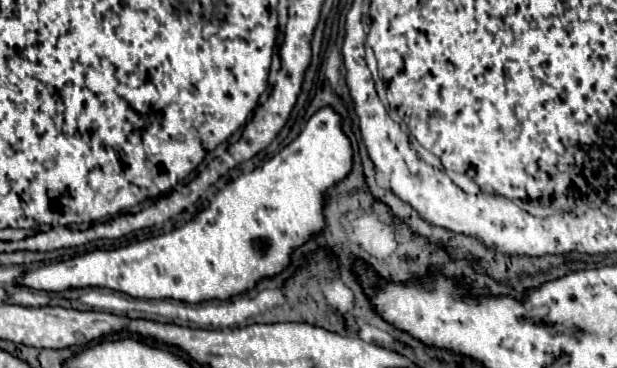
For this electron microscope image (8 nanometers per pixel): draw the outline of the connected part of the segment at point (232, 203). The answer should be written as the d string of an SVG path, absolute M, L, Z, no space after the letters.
M324 106L308 120L306 128L298 134L296 140L292 140L286 148L282 148L274 158L264 162L260 168L242 174L240 178L230 182L206 210L202 210L182 228L130 244L126 248L94 250L58 264L26 270L18 278L18 284L46 292L100 286L124 292L132 298L172 298L190 304L214 298L228 300L230 296L244 294L246 290L254 288L258 280L274 278L276 274L284 272L290 264L292 252L298 246L306 244L310 238L322 234L322 230L326 228L322 214L326 206L326 190L350 176L354 164L352 154L352 142L342 130L342 116L332 106Z

